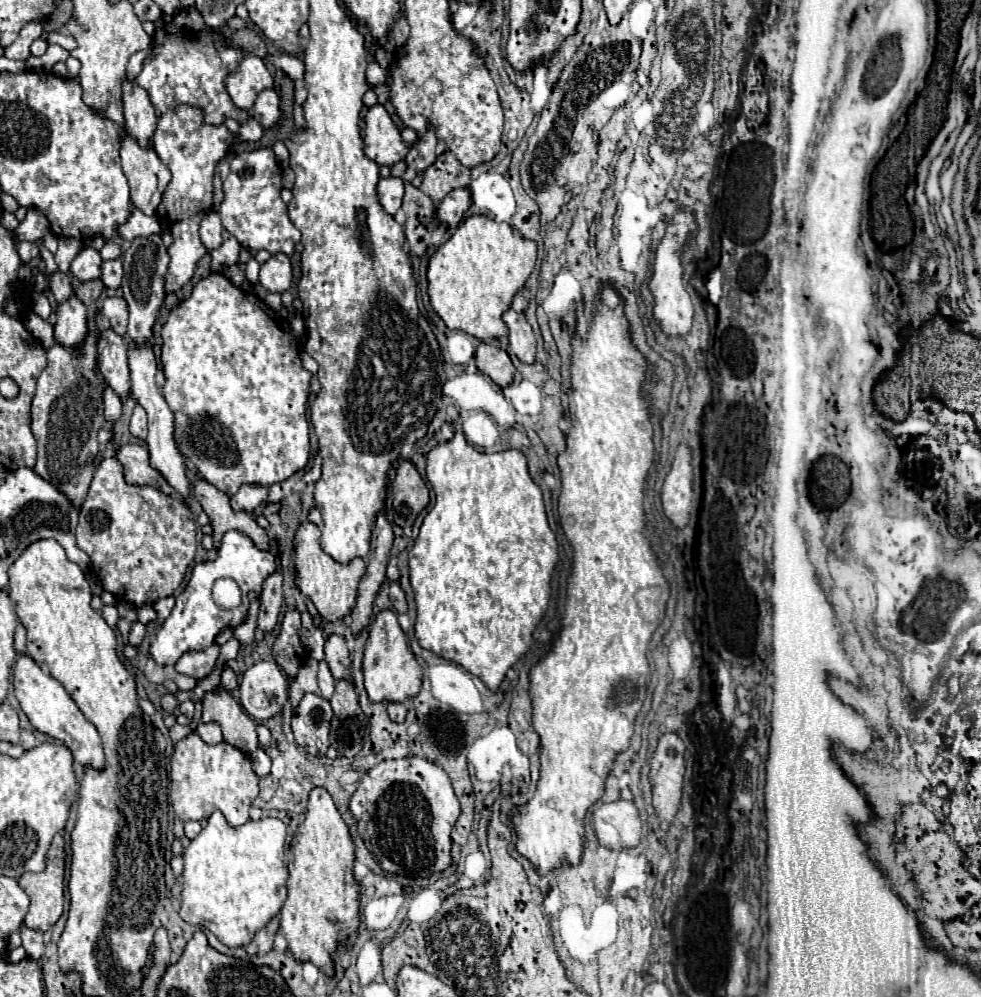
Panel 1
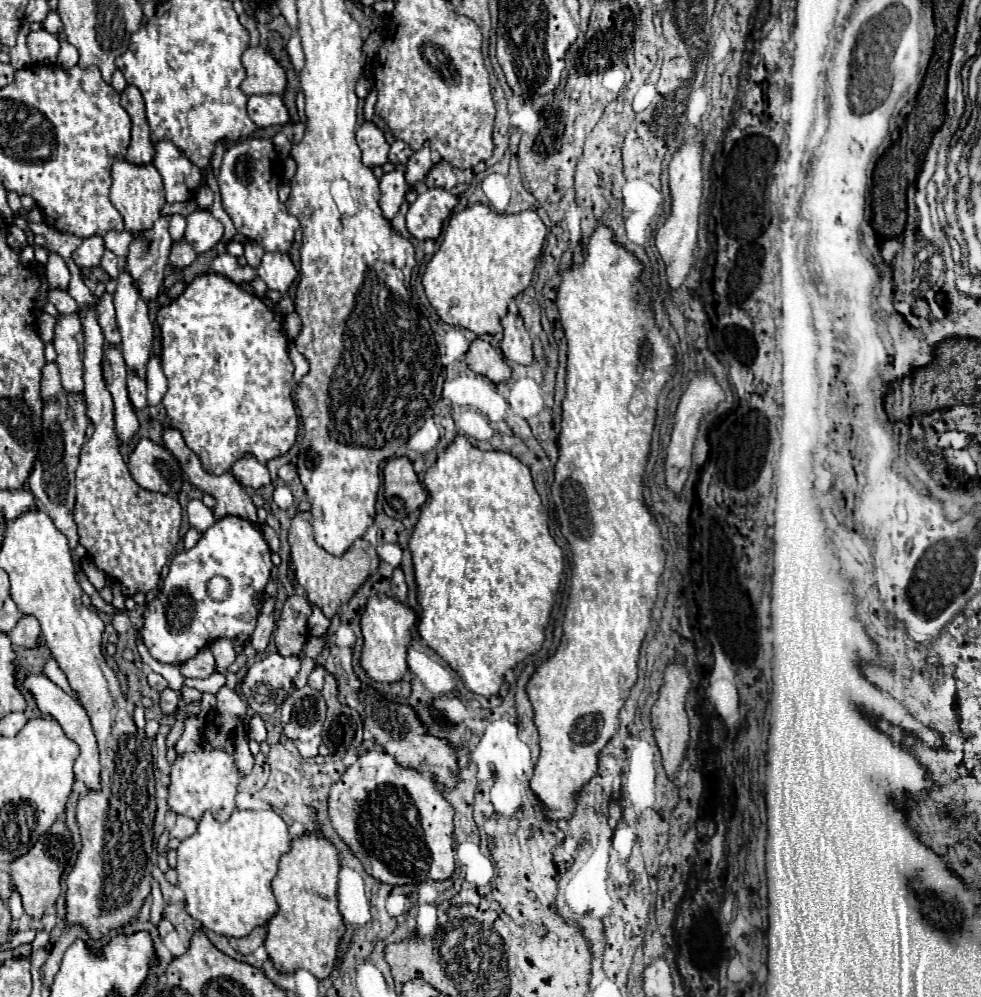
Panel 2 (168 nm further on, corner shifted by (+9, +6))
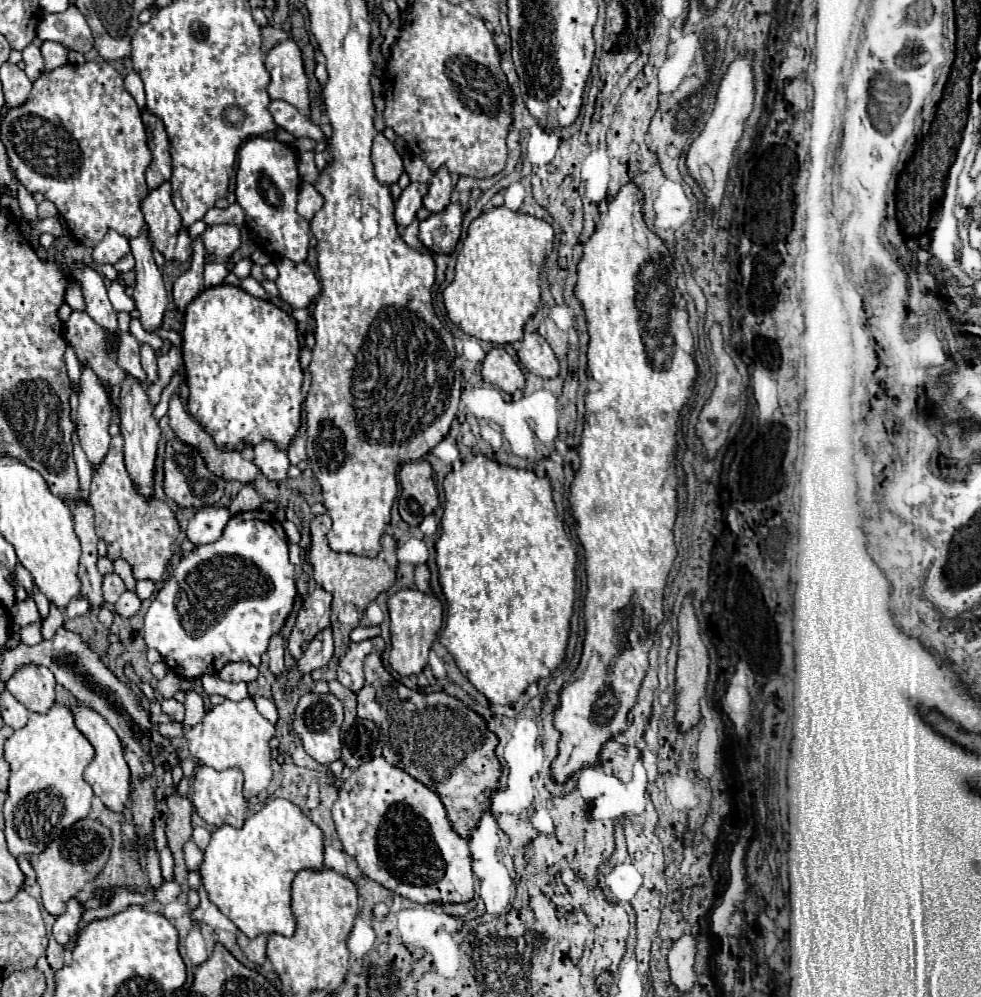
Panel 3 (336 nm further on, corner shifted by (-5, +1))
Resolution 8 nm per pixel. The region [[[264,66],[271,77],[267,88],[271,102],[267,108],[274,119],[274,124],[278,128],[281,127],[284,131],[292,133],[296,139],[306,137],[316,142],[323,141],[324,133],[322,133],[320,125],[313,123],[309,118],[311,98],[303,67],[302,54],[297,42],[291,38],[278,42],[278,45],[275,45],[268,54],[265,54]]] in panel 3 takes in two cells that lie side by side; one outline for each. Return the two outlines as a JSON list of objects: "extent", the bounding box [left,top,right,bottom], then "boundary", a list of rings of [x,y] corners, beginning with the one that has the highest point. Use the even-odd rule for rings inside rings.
[{"extent":[264,39,310,116],"boundary":[[[294,39],[278,42],[265,54],[264,66],[270,74],[267,93],[271,100],[282,100],[309,116],[310,96],[301,50]]]},{"extent":[268,100,324,142],"boundary":[[[271,100],[268,104],[268,111],[271,113],[274,124],[278,128],[292,133],[297,138],[310,138],[316,142],[324,140],[324,133],[319,124],[310,121],[309,116],[298,111],[296,107],[286,101]]]}]

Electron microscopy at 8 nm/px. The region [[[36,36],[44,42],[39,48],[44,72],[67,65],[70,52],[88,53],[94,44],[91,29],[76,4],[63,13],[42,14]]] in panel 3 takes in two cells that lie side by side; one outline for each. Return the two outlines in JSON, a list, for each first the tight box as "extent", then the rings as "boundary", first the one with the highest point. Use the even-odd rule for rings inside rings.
[{"extent":[36,4,94,54],"boundary":[[[76,4],[67,7],[63,13],[42,14],[36,36],[42,42],[56,41],[71,52],[82,54],[88,53],[94,44],[91,29]]]},{"extent":[39,41,71,72],"boundary":[[[43,41],[39,48],[44,62],[44,72],[53,71],[57,67],[67,65],[69,63],[69,55],[71,50],[59,45],[56,41]]]}]

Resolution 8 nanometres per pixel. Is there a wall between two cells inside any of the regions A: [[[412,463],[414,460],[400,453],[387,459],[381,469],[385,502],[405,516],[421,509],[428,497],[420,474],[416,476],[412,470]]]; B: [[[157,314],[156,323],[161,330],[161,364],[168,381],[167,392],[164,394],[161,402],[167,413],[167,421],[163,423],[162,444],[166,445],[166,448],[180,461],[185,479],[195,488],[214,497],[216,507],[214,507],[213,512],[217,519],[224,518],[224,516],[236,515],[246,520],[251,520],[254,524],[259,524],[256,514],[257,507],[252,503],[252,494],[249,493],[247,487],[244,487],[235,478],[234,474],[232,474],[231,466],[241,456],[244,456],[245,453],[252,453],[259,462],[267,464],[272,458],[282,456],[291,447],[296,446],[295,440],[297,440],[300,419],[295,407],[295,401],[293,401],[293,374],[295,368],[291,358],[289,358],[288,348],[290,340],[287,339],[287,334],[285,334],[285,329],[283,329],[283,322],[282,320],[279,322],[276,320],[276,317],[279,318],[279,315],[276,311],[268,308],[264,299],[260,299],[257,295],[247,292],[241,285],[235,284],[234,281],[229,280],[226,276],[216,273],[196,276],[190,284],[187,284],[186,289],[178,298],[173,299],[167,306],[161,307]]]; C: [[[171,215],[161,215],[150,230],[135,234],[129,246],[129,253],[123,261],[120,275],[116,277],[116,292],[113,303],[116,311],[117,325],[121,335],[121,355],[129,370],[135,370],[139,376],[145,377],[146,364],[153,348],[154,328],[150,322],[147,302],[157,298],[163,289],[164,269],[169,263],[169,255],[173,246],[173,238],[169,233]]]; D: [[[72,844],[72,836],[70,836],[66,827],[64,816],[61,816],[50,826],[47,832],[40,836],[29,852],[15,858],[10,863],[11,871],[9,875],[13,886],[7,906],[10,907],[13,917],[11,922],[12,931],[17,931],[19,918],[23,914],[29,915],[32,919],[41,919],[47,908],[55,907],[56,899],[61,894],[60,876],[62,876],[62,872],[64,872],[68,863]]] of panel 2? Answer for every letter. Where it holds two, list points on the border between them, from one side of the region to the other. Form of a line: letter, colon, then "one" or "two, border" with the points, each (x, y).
A: one
B: two, border (166, 421), (179, 432), (185, 444), (207, 471), (218, 474), (231, 469)
C: two, border (123, 264), (136, 281), (139, 293), (147, 301)
D: two, border (13, 886), (20, 895), (25, 913)

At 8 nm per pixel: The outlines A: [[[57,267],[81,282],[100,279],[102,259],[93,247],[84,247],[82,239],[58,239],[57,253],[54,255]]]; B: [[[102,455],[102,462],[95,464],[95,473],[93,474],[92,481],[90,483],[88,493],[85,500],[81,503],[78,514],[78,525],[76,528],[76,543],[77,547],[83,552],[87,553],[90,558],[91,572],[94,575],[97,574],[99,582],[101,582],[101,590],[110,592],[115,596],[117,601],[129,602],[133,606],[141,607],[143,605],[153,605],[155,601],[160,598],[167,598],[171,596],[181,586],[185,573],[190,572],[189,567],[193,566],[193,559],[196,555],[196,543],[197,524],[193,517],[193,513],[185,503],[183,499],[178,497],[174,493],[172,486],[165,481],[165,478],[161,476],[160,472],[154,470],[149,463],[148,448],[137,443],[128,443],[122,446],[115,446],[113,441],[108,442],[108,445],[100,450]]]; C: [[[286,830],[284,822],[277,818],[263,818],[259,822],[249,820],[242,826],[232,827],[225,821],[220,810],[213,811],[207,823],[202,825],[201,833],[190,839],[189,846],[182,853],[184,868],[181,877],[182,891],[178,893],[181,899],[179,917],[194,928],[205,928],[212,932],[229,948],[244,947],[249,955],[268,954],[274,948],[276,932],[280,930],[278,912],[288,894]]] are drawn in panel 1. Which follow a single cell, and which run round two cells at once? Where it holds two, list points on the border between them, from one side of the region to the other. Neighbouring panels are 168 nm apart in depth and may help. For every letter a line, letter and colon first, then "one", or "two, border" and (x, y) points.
A: two, border (83, 246), (70, 261), (68, 273)
B: two, border (115, 446), (113, 456), (127, 483), (150, 485), (167, 495), (174, 494)
C: two, border (277, 915), (262, 927), (244, 947)

